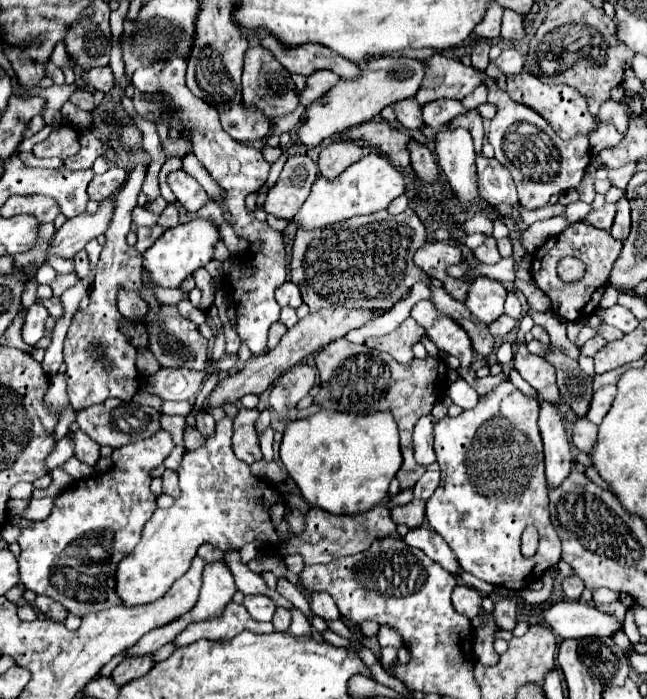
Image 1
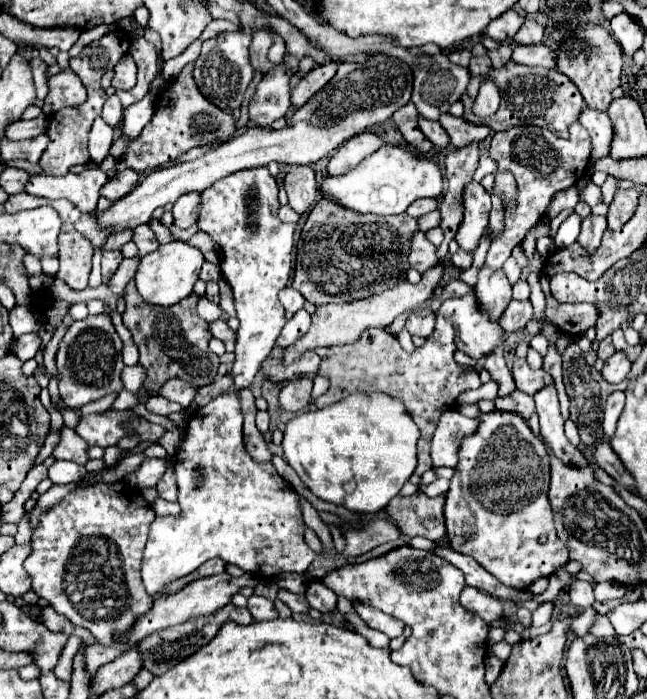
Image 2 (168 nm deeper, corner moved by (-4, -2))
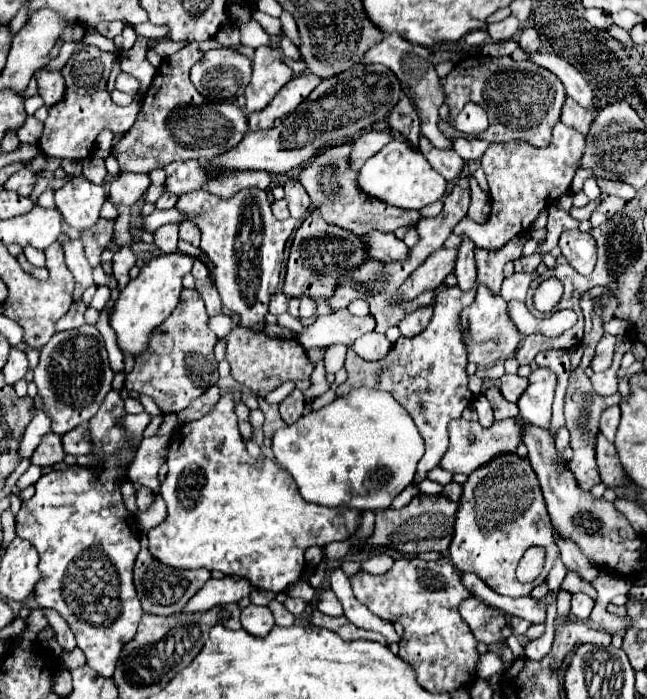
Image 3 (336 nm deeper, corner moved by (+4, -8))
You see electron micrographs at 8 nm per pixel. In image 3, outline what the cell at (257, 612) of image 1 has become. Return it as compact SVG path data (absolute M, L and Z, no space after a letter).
M248 605L246 609L242 609L242 627L256 635L256 637L264 637L268 635L270 627L274 625L274 617L270 613L268 607L258 607L258 605Z

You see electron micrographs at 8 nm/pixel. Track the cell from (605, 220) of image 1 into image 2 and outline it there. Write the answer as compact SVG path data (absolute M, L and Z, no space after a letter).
M588 215L586 219L582 219L582 231L578 235L578 243L586 249L588 255L596 253L596 249L600 247L604 231L606 231L606 217Z

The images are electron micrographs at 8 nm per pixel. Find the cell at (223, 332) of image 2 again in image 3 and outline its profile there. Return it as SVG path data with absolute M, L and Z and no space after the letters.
M242 327L232 329L226 337L222 337L222 341L226 345L226 361L230 363L232 377L258 397L266 397L272 389L276 389L288 379L310 379L314 371L314 365L310 363L300 343L270 339L266 333L252 333L244 331Z

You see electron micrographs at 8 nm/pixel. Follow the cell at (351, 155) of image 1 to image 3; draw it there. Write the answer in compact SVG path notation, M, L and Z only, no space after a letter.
M368 131L358 139L354 139L352 151L350 151L350 169L358 171L364 165L364 161L376 155L388 141L392 141L392 135L382 131Z

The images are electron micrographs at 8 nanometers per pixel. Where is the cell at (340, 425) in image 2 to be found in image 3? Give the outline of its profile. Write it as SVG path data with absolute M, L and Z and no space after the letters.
M360 387L352 393L334 399L320 411L310 411L296 423L278 429L272 439L276 461L294 477L300 495L324 507L348 509L388 509L394 497L412 483L416 463L424 455L424 441L410 417L410 413L386 391Z

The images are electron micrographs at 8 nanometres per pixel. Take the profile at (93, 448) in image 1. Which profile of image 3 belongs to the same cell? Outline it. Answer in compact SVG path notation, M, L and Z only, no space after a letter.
M48 433L40 445L34 449L32 453L32 463L34 465L40 465L40 467L52 467L56 463L62 463L66 457L64 449L62 449L62 443L60 443L60 435L54 435L54 433Z

